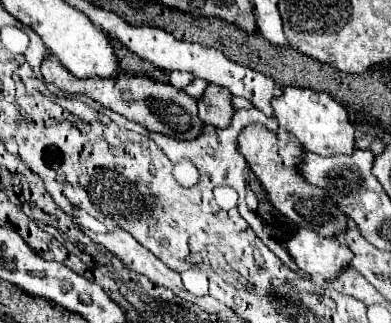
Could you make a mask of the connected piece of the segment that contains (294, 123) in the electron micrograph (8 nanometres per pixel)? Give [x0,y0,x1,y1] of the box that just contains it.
[272,88,354,156]

